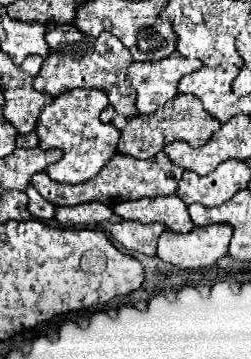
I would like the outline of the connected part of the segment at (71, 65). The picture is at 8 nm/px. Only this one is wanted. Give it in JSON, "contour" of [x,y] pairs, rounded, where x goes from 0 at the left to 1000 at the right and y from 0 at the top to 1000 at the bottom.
{"contour":[[[211,70],[187,86],[179,109],[195,125],[195,159],[171,170],[171,187],[131,226],[131,242],[147,253],[171,253],[171,259],[195,259],[219,270],[219,265],[235,265],[267,248],[299,248],[299,242],[410,248],[410,253],[426,253],[434,287],[450,292],[450,304],[466,315],[450,343],[474,348],[474,359],[506,343],[506,331],[554,320],[538,309],[546,253],[506,214],[506,192],[522,181],[522,148],[498,136],[498,125],[450,92],[410,86],[394,103],[363,103],[283,70]]]}

